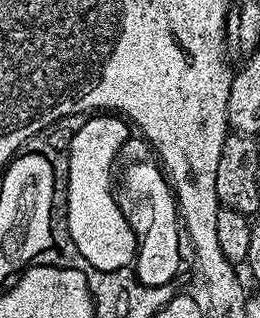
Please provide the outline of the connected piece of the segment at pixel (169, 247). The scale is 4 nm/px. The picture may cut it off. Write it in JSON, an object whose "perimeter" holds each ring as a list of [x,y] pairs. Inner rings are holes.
{"perimeter":[[[133,162],[117,182],[117,199],[127,222],[137,238],[137,253],[133,270],[145,286],[172,283],[183,261],[179,254],[178,230],[181,221],[174,189],[156,163]]]}

